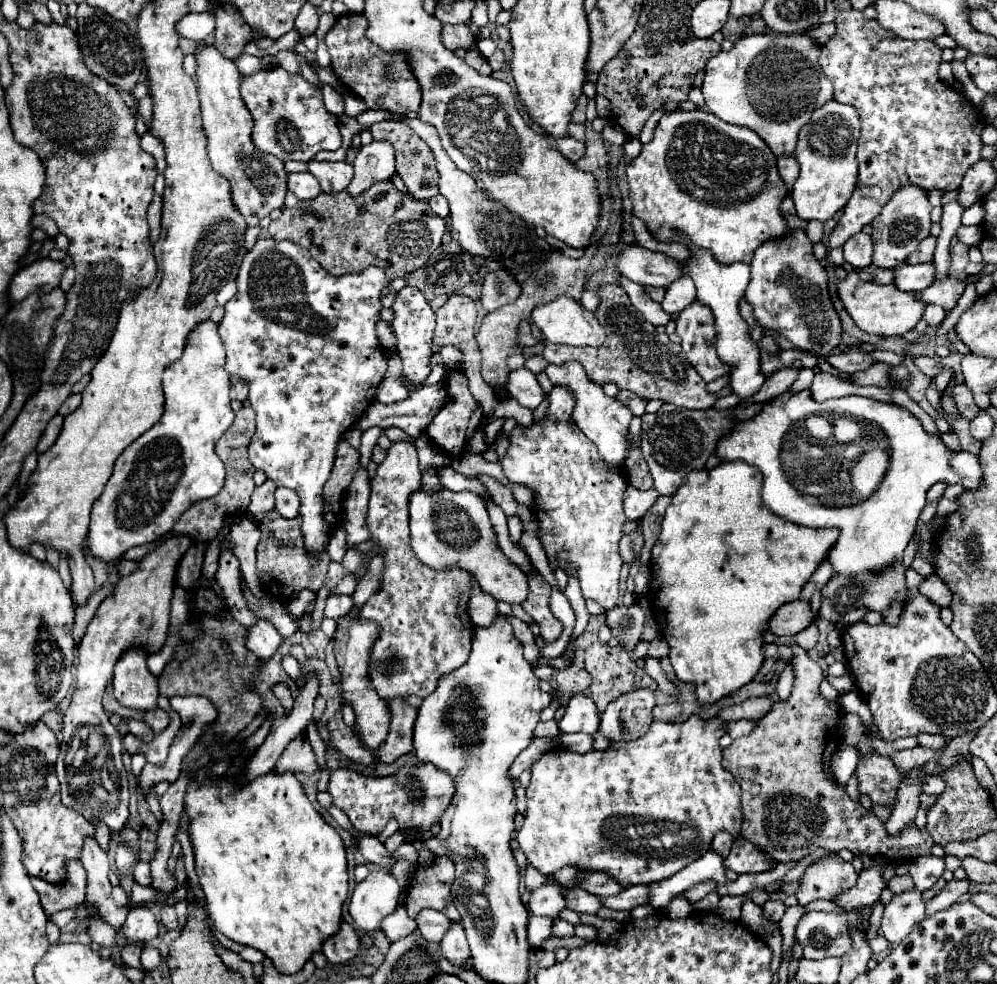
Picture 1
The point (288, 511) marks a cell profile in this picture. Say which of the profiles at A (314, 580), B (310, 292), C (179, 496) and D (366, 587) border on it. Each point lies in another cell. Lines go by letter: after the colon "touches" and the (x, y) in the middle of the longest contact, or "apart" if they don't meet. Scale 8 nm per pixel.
A: touches (284, 516)
B: touches (296, 493)
C: apart
D: apart

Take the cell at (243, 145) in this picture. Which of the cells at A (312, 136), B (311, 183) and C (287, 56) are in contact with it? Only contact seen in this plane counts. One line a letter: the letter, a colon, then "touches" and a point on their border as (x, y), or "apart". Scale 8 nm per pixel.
A: touches (253, 125)
B: touches (286, 182)
C: apart

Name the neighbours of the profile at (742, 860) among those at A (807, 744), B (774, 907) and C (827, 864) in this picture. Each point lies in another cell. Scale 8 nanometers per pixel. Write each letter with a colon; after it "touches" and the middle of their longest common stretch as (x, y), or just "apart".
A: touches (751, 842)
B: apart
C: apart

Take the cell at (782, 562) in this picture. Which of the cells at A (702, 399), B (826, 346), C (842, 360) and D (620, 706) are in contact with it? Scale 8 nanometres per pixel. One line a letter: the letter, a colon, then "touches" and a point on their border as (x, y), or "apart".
A: apart
B: apart
C: apart
D: apart

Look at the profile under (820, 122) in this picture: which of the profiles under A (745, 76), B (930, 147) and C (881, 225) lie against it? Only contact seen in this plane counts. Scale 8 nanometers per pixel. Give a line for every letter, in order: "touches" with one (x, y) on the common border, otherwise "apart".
A: touches (808, 122)
B: touches (857, 145)
C: apart

